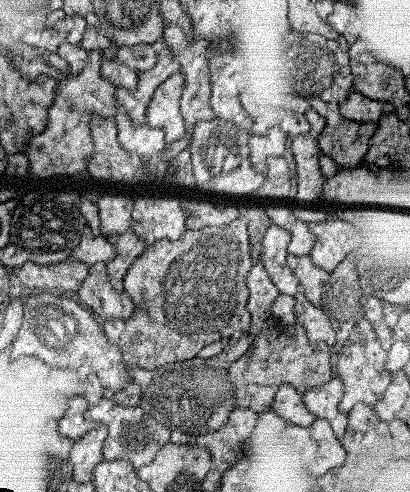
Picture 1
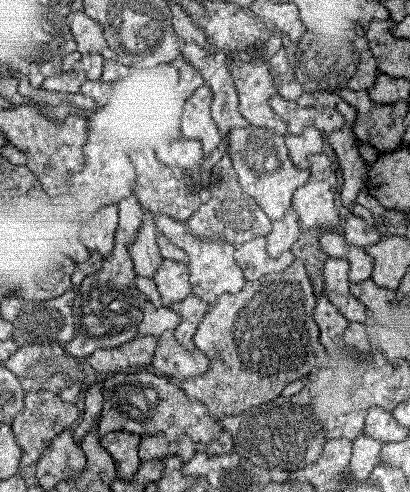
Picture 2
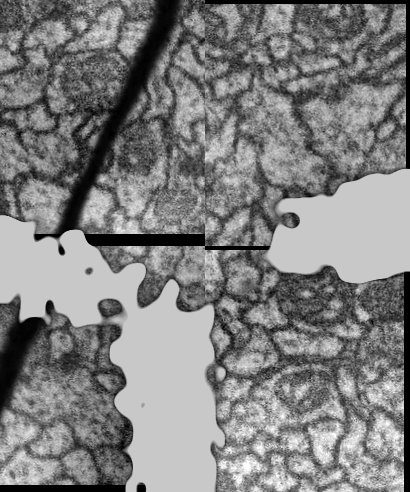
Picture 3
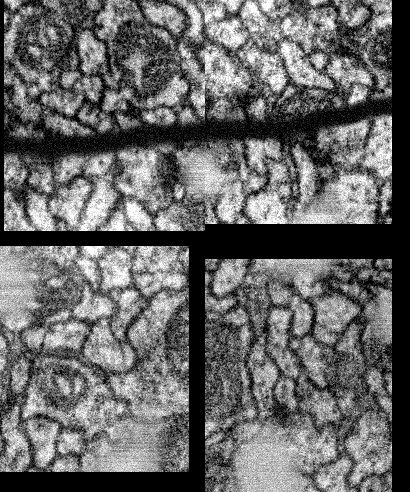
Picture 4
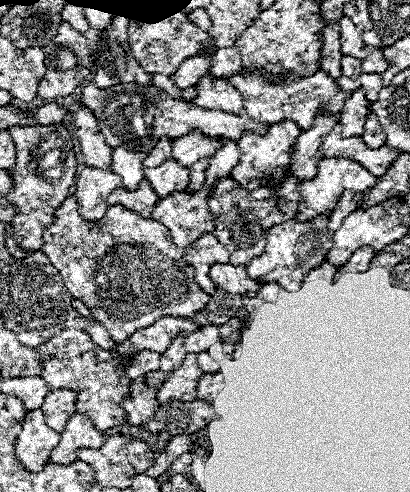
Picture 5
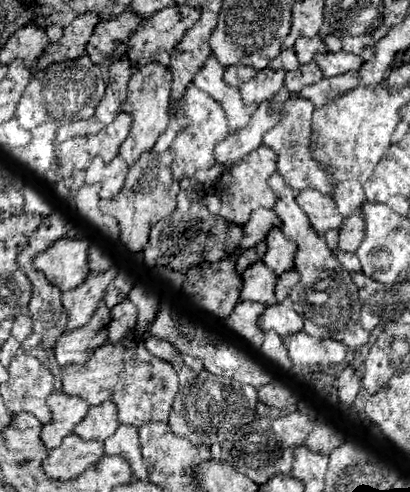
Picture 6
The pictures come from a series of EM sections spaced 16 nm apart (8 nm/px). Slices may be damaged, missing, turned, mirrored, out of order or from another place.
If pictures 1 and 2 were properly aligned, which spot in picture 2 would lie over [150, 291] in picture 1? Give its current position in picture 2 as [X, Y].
[222, 342]

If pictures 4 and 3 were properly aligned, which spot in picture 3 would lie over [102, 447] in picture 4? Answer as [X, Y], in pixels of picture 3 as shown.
[262, 448]

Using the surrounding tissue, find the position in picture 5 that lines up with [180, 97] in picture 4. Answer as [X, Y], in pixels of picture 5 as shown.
[399, 145]

